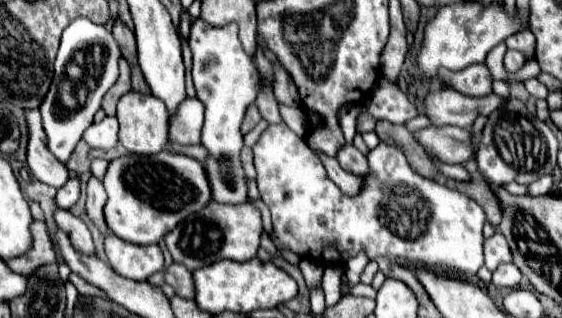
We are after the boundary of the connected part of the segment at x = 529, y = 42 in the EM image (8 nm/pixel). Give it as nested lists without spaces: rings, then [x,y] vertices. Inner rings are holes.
[[[529,28],[508,37],[505,40],[508,49],[516,49],[530,59],[534,56],[536,39]]]

